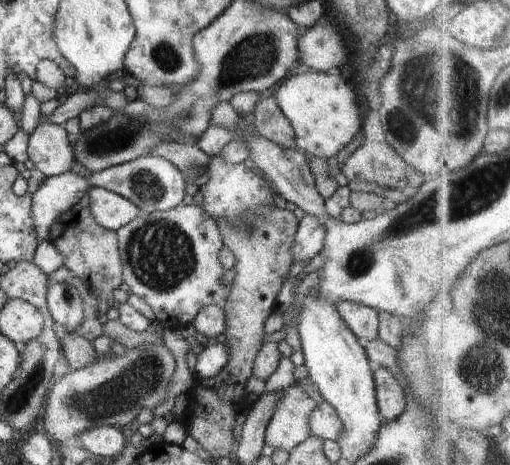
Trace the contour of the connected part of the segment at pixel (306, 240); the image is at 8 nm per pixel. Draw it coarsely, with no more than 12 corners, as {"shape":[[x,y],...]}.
{"shape":[[306,213],[293,242],[293,262],[323,250],[325,226]]}

